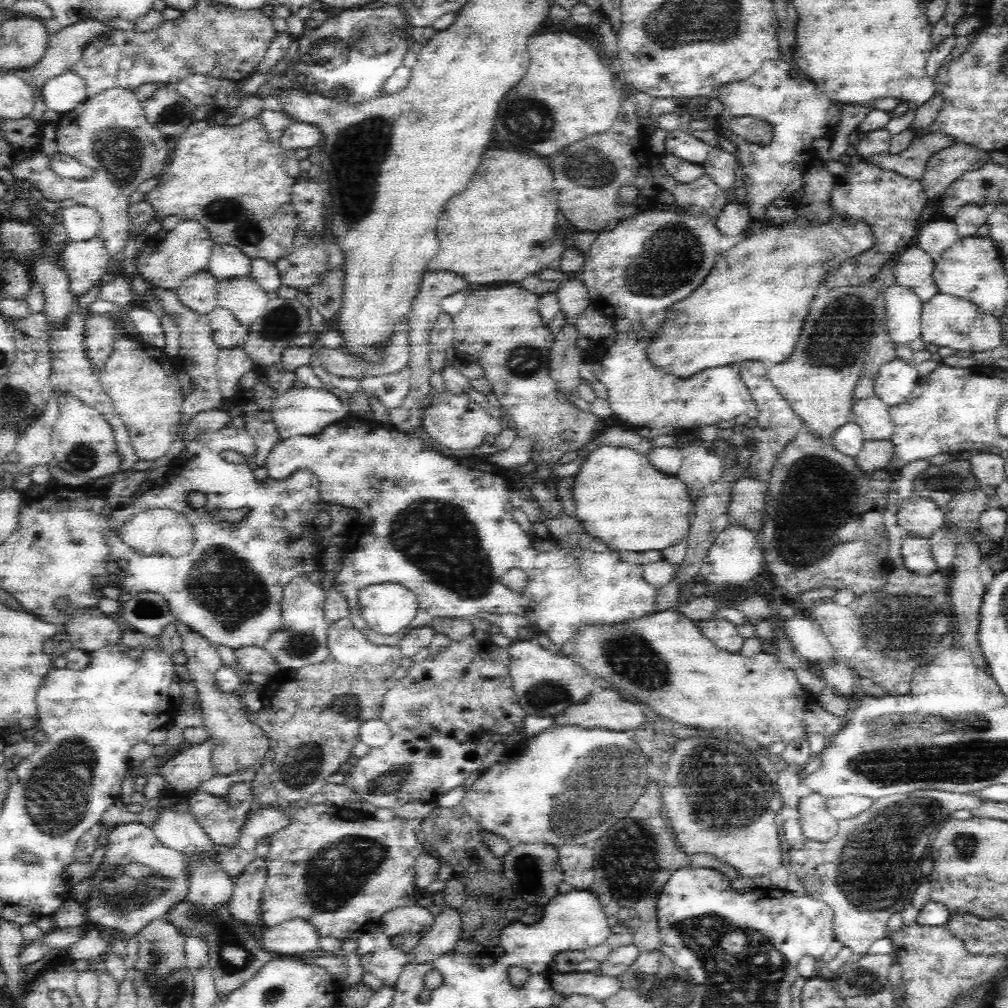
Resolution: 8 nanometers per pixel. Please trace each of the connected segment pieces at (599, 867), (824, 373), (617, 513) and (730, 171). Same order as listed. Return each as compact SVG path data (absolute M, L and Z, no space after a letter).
M650 780L650 788L642 794L628 816L594 844L596 878L589 888L602 898L614 899L621 907L628 907L636 913L632 944L639 953L658 951L663 946L656 916L658 895L674 870L693 863L692 855L686 853L674 838L675 834L663 813L662 793L656 784Z
M895 260L886 262L870 282L858 288L841 286L828 289L822 286L816 300L810 302L794 353L784 363L767 370L769 380L804 420L805 428L812 429L820 437L830 439L839 426L846 424L847 414L852 411L854 386L873 336L873 304L878 294L896 284L894 267Z
M598 446L582 460L580 470L574 477L572 496L576 508L576 518L590 536L602 540L610 551L664 550L682 540L682 534L688 530L688 512L692 508L688 492L678 478L664 476L650 466L647 455L639 454L630 448L616 446Z
M712 146L708 158L702 165L705 174L713 178L722 190L730 190L734 187L736 165L738 165L737 155L720 146Z

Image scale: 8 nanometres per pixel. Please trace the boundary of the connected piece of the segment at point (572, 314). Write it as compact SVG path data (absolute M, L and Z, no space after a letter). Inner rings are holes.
M573 274L566 282L560 282L558 292L559 307L567 324L575 324L579 315L591 306L590 296L581 279Z

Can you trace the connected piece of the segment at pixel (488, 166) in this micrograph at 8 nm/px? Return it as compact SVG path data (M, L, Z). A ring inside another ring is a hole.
M488 150L482 158L482 164L476 168L474 176L472 176L472 182L470 186L450 198L450 202L446 202L446 208L444 212L438 216L438 226L436 226L436 232L438 232L438 242L440 242L440 250L438 254L434 256L434 260L427 264L427 270L430 273L440 272L454 272L454 274L460 274L466 282L469 284L491 284L494 286L494 282L514 282L514 284L519 284L522 278L530 276L530 274L536 274L538 270L542 268L550 269L554 268L557 262L562 258L562 253L566 246L569 245L565 236L558 236L556 232L556 212L559 208L558 192L554 188L554 174L550 170L550 166L546 166L540 158L536 156L528 156L528 154L520 154L520 152L510 152L510 150Z

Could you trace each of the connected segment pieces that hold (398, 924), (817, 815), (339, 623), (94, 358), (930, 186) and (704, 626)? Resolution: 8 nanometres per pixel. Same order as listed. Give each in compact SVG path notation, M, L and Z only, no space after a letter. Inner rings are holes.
M416 903L389 910L381 916L376 925L392 938L402 934L424 934L434 924L434 920L435 915L428 908Z
M811 793L807 797L801 798L799 806L797 807L800 816L799 820L804 832L804 836L808 838L808 841L817 841L826 843L829 842L839 830L839 822L833 818L828 808L826 808L826 800L822 795L818 793Z
M348 616L331 622L327 628L327 647L335 664L357 667L382 663L399 663L402 660L399 645L374 644L354 626Z
M90 314L84 328L87 362L94 371L102 371L114 350L114 324L111 314Z
M962 141L935 151L929 156L920 182L928 198L940 197L953 182L970 170L978 170L992 162L990 151Z
M713 616L708 620L697 621L697 623L705 637L714 642L718 648L731 653L738 653L742 650L746 638L738 632L736 624L728 622L726 618Z

